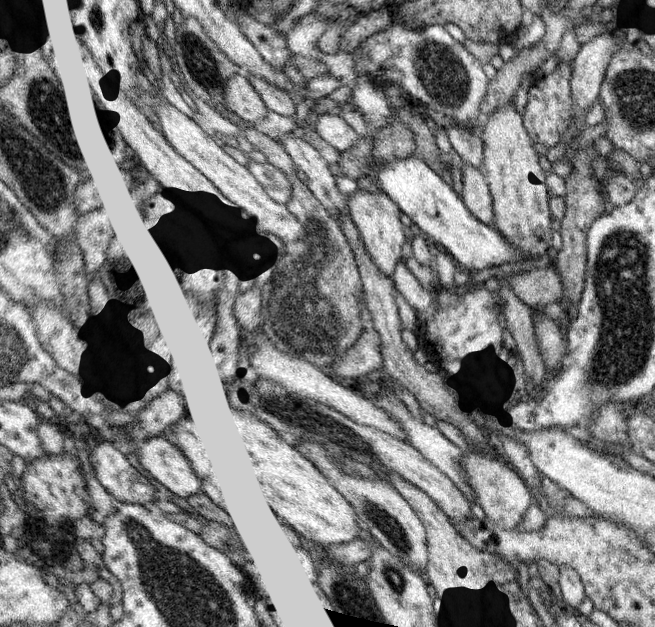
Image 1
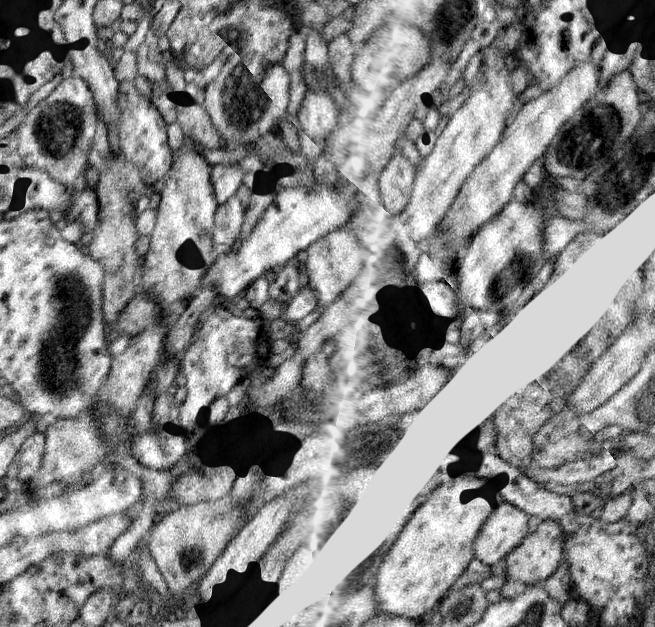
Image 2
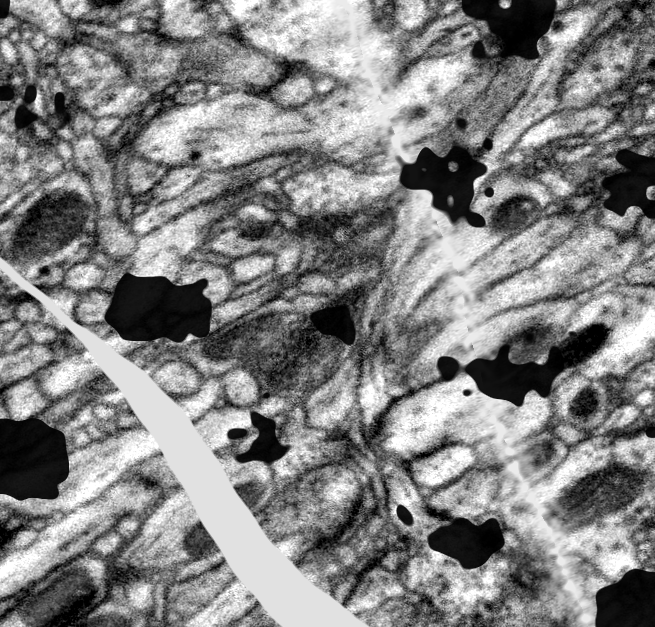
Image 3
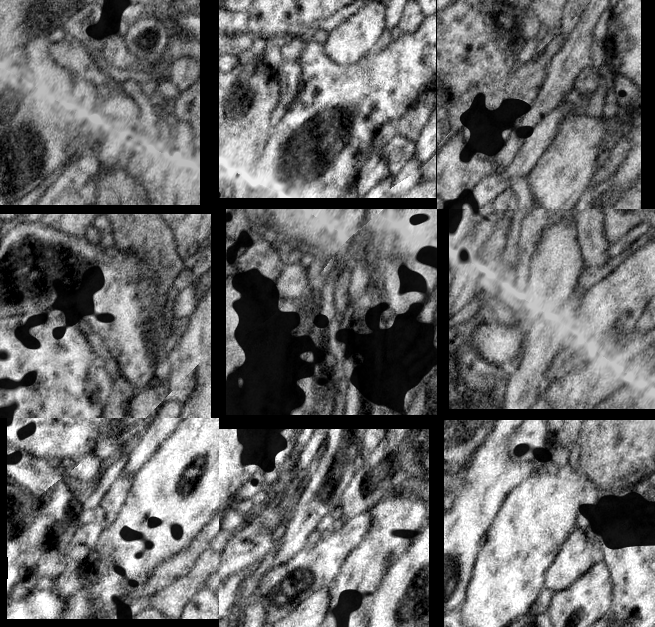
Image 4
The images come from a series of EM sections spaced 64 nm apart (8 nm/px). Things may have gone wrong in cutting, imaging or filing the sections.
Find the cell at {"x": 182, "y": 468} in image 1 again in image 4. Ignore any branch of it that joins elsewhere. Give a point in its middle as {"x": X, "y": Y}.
{"x": 576, "y": 558}

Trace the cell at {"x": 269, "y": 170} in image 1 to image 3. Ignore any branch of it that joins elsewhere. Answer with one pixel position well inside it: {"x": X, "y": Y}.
{"x": 177, "y": 378}

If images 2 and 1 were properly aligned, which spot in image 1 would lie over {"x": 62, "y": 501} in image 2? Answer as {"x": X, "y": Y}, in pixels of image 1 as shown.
{"x": 611, "y": 478}

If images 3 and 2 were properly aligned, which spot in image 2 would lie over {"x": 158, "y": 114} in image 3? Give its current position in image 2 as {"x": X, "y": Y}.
{"x": 168, "y": 191}

